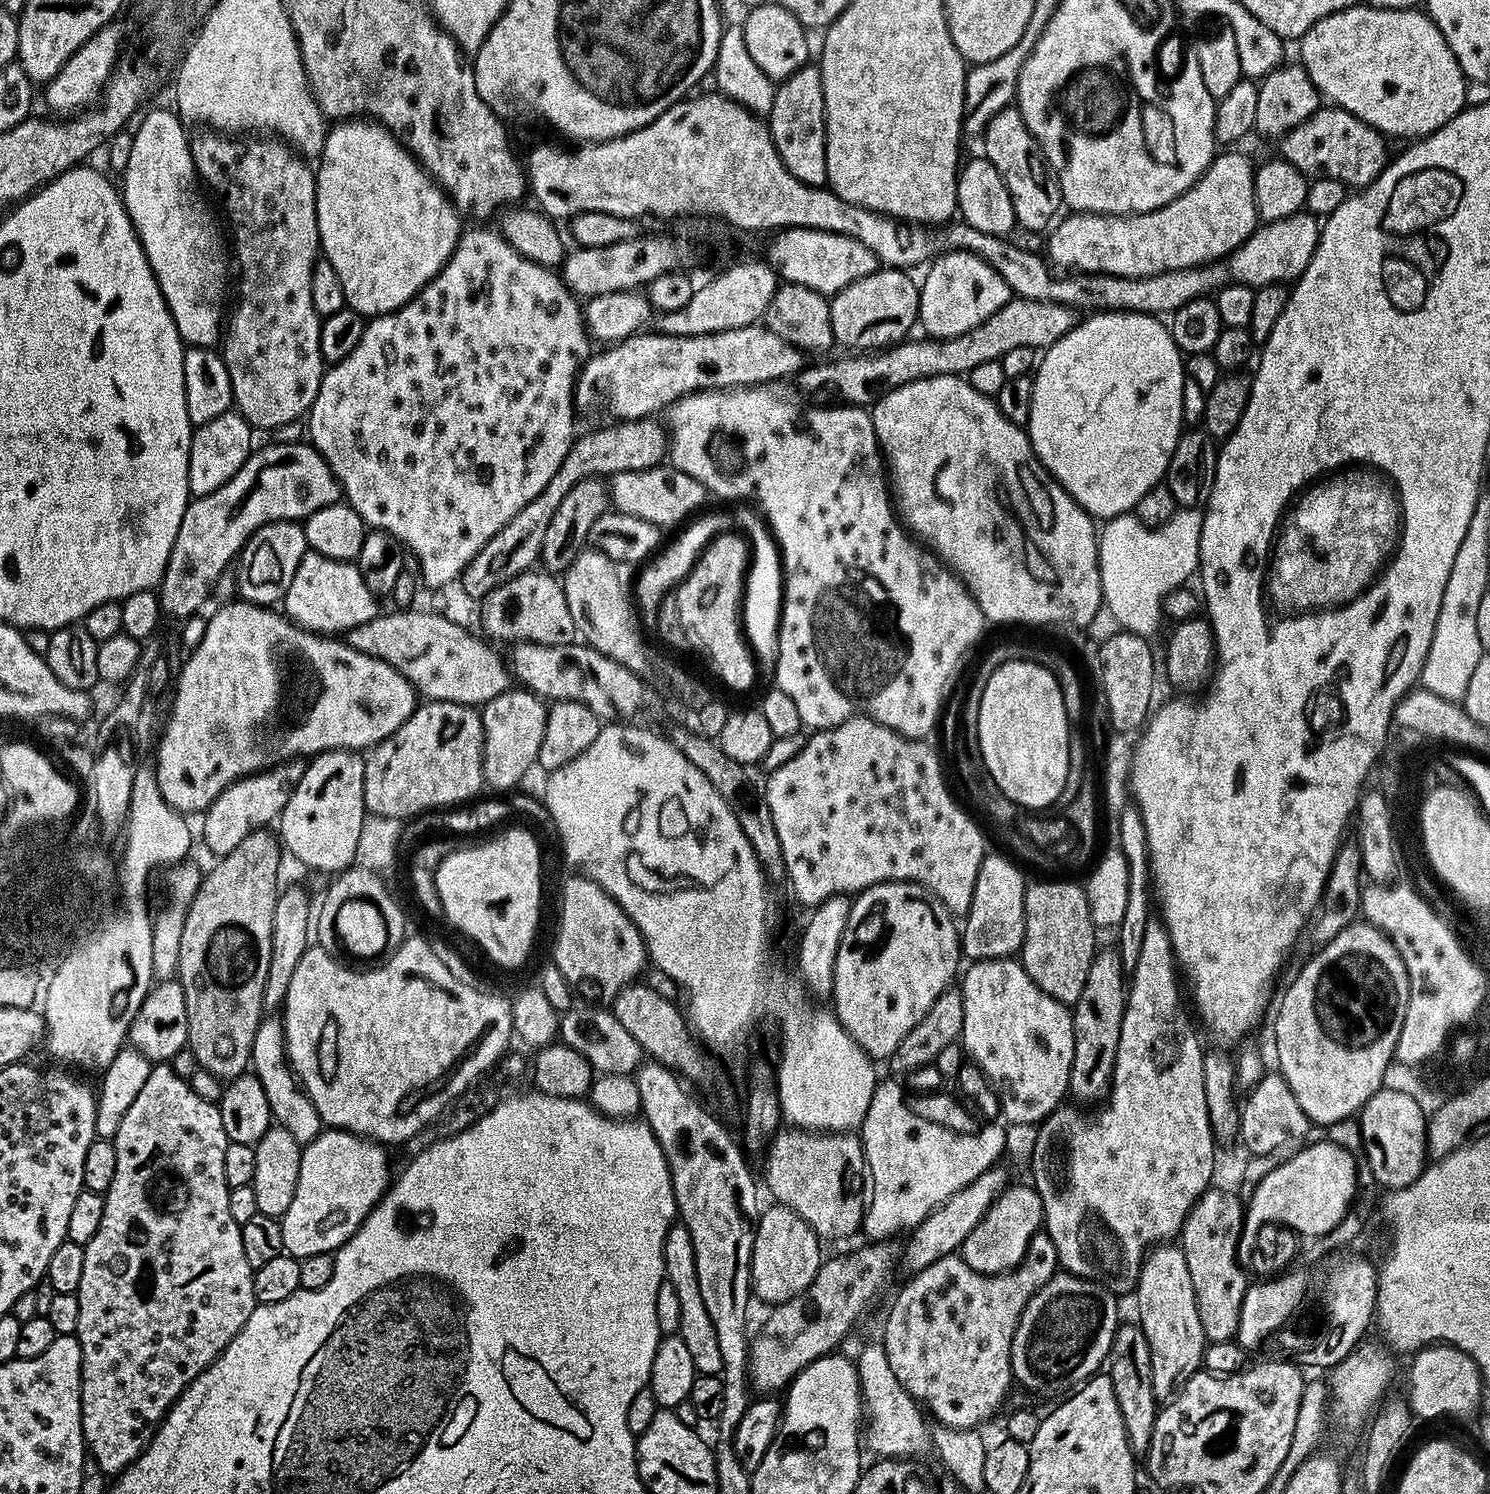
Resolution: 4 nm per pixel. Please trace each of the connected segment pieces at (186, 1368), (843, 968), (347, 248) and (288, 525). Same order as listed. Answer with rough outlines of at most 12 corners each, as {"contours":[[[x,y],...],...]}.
{"contours":[[[153,1063],[78,1282],[115,1478],[257,1306],[219,1103]],[[887,880],[852,900],[831,1003],[887,1061],[957,979],[936,895]],[[336,122],[316,173],[347,307],[396,312],[462,217],[382,124]],[[299,523],[262,526],[234,561],[239,599],[279,605],[309,546]]]}

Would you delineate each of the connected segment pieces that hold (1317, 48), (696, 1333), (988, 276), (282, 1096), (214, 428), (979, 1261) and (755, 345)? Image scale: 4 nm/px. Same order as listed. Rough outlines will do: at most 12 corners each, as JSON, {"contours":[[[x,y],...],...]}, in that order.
{"contours":[[[1347,8],[1300,37],[1325,101],[1389,137],[1466,107],[1423,11]],[[677,1222],[666,1234],[667,1283],[682,1305],[679,1336],[702,1376],[724,1371],[694,1242]],[[946,252],[920,284],[919,327],[949,340],[1014,294],[982,258]],[[261,1019],[250,1068],[273,1121],[300,1145],[322,1121],[289,1064],[283,1023]],[[235,410],[193,431],[188,490],[230,482],[254,451]],[[1009,1183],[958,1253],[1010,1272],[1044,1223],[1031,1183]],[[759,323],[648,331],[589,355],[574,400],[643,420],[682,396],[795,377]]]}

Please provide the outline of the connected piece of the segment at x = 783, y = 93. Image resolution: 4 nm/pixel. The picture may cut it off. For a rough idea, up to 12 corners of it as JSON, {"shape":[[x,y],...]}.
{"shape":[[819,67],[776,84],[768,132],[790,174],[827,185]]}

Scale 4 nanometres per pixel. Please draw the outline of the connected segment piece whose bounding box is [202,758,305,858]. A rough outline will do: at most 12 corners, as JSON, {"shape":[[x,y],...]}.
{"shape":[[297,758],[235,780],[203,813],[216,858],[275,821]]}

